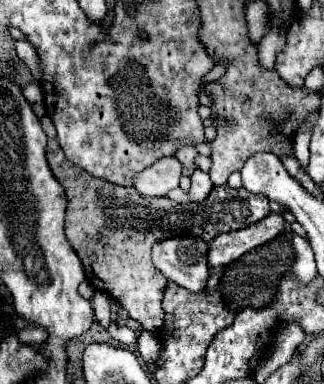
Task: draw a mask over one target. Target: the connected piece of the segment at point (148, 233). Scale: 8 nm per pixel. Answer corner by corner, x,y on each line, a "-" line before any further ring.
48,117
42,119
42,127
48,135
46,157
50,169
62,183
68,197
66,239
82,259
86,279
98,291
106,291
110,297
122,301
128,315
142,323
150,333
158,333
166,319
162,295
168,283
150,264
150,249
154,243
180,235
180,229
186,235
210,243
220,233
244,229
270,215
268,199
262,195
252,195
244,187
230,189
228,185
222,185
214,187
202,203
176,203
168,197
144,197
134,187
120,187
104,179
96,179
66,159

